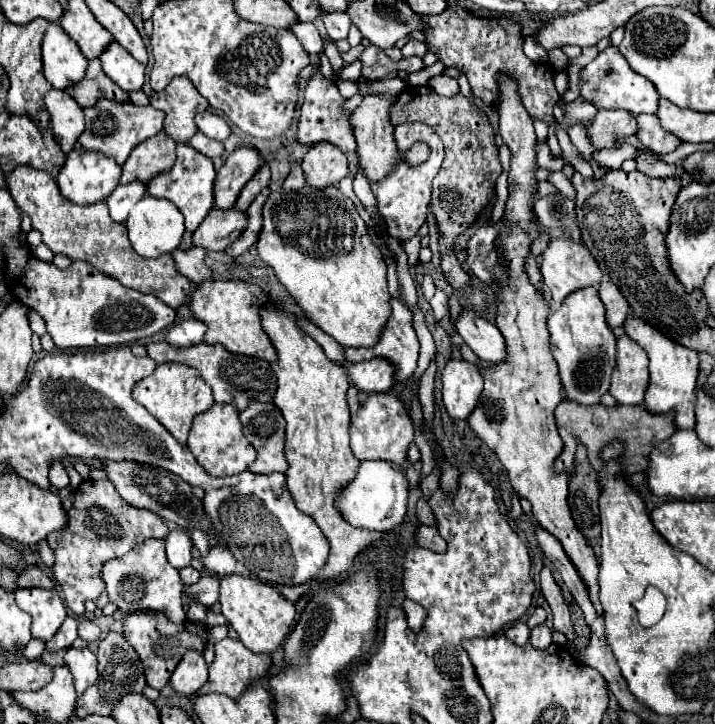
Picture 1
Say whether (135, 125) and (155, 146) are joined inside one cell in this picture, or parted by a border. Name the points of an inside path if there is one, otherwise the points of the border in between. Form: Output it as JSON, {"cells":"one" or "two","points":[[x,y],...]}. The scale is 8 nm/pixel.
{"cells":"two","points":[[121,166],[124,165],[124,163],[128,160],[130,153],[140,143],[143,143],[146,139],[149,139],[154,135],[157,135],[163,128]]}

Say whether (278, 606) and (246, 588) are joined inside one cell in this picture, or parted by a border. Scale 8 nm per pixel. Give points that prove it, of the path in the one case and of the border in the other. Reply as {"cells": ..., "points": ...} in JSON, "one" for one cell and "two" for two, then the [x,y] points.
{"cells":"one","points":[[262,602]]}

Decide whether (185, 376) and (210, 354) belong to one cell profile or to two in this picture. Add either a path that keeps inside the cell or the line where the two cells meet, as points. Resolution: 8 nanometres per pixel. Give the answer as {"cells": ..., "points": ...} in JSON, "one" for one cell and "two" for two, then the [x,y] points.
{"cells":"two","points":[[157,365],[181,363],[198,370],[202,379],[211,387],[215,402]]}

